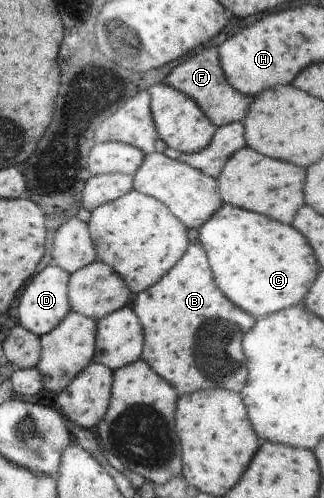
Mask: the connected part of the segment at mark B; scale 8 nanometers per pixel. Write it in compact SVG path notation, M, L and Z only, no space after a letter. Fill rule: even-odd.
M189 243L186 254L178 260L178 264L156 281L154 286L142 290L131 300L134 314L138 316L144 336L144 346L141 359L161 376L168 384L171 384L179 395L192 394L198 390L215 388L228 388L240 392L246 382L246 356L242 354L240 340L242 336L254 326L254 318L234 304L218 290L214 284L207 256L201 245ZM220 328L222 328L222 362L220 362ZM236 338L236 346L230 348L230 342Z

